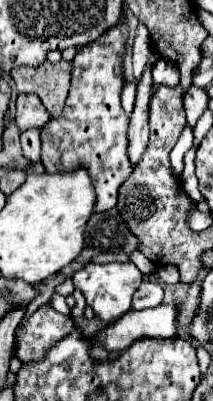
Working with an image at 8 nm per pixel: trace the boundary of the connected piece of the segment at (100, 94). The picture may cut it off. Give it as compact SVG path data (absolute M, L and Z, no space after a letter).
M122 17L116 27L78 51L74 57L72 85L64 111L58 117L52 117L40 129L44 169L48 173L70 173L74 169L86 169L96 193L94 213L110 211L116 205L118 189L132 173L132 163L126 151L128 115L120 105L126 33L126 17Z

